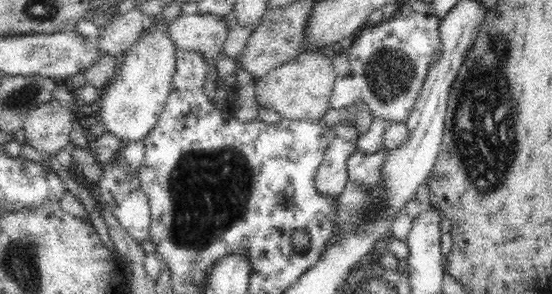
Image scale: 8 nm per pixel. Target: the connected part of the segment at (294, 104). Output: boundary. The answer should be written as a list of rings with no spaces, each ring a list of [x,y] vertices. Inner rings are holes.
[[[317,51],[298,54],[295,58],[277,66],[264,78],[253,78],[255,97],[259,108],[273,108],[288,120],[318,121],[329,110],[329,96],[337,77],[329,56]]]

